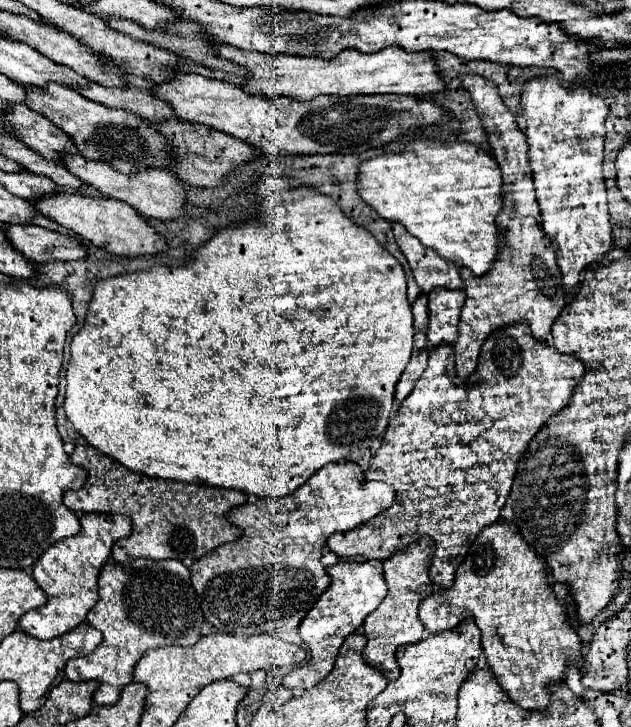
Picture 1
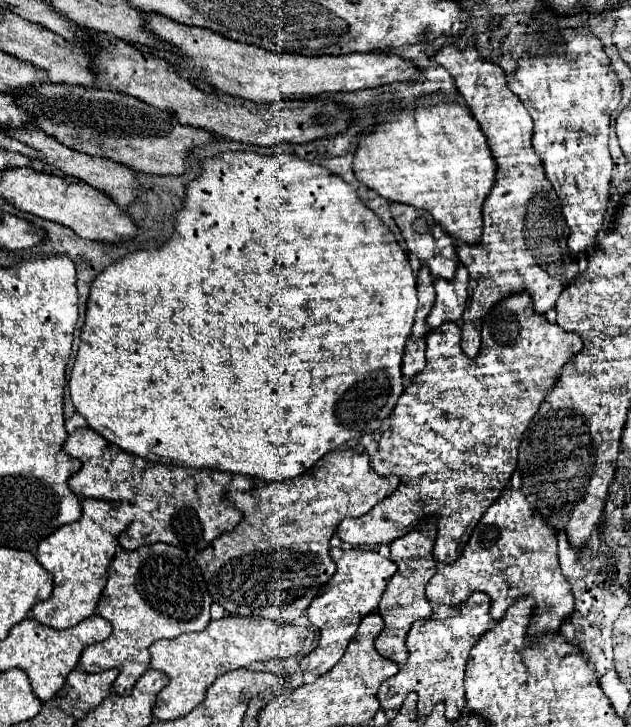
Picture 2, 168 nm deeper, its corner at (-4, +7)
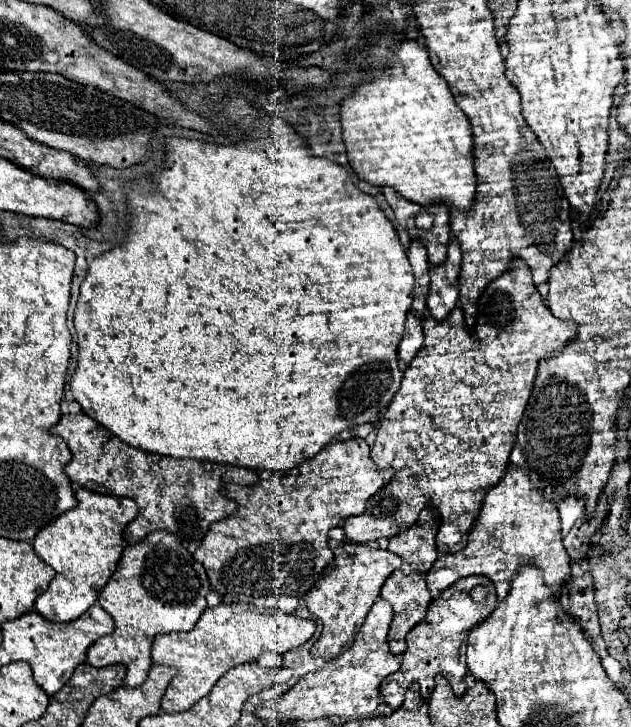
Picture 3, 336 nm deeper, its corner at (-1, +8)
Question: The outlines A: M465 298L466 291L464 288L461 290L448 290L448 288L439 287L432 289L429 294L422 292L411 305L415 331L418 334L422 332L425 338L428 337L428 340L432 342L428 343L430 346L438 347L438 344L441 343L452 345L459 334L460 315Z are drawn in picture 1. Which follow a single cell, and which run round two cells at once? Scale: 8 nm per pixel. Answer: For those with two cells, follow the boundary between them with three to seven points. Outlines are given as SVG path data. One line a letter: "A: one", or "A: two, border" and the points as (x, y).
A: two, border (427, 294), (428, 323), (425, 335)

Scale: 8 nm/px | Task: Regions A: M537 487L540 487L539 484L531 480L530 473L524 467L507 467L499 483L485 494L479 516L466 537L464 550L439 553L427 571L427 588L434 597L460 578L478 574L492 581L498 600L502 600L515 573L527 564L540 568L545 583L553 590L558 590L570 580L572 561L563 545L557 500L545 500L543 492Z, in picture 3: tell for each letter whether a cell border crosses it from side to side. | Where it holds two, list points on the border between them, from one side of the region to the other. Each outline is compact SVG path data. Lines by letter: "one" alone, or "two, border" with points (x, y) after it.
A: one

